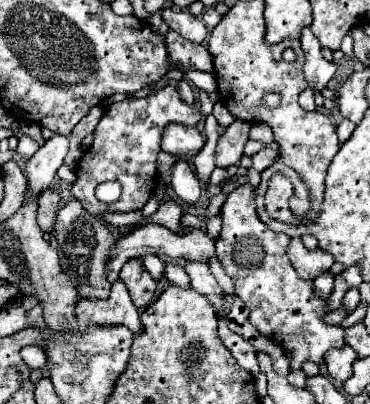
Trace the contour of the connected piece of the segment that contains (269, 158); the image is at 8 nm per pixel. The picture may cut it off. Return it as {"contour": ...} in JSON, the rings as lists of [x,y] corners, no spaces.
{"contour":[[[263,148],[263,150],[259,150],[257,154],[253,154],[251,156],[251,162],[253,162],[253,168],[257,170],[257,172],[263,172],[267,166],[271,166],[273,164],[273,160],[279,156],[279,152],[277,150],[273,150],[273,148]]]}

